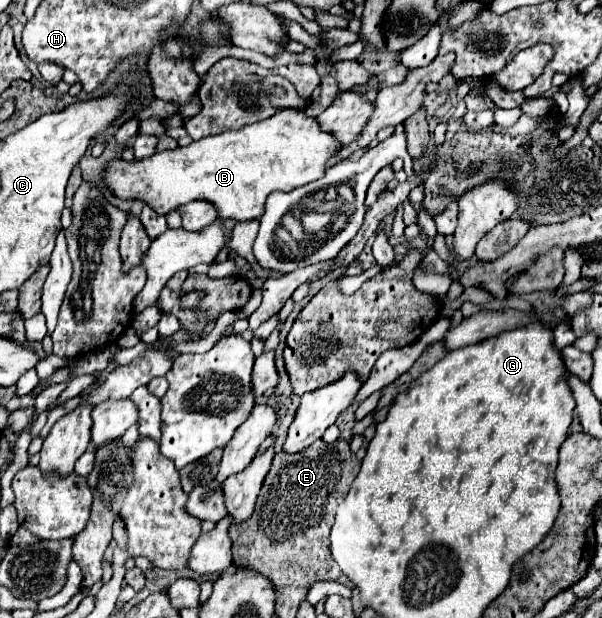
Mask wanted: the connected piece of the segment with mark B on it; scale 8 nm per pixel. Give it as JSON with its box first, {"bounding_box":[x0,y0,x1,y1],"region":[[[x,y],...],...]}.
{"bounding_box":[104,109,342,221],"region":[[[280,109],[272,117],[262,119],[252,125],[244,125],[236,131],[220,133],[216,137],[200,139],[190,143],[188,147],[178,149],[166,149],[162,153],[154,153],[148,159],[142,161],[112,161],[106,167],[104,179],[110,185],[110,189],[122,197],[122,199],[144,199],[146,205],[152,205],[158,213],[166,215],[172,209],[178,209],[180,205],[186,205],[188,201],[206,199],[210,203],[216,203],[220,217],[232,217],[236,221],[250,221],[260,219],[264,215],[266,197],[272,191],[292,191],[296,187],[302,187],[310,181],[316,181],[326,175],[328,161],[340,151],[342,143],[330,133],[320,127],[316,117],[308,117],[302,109]]]}

